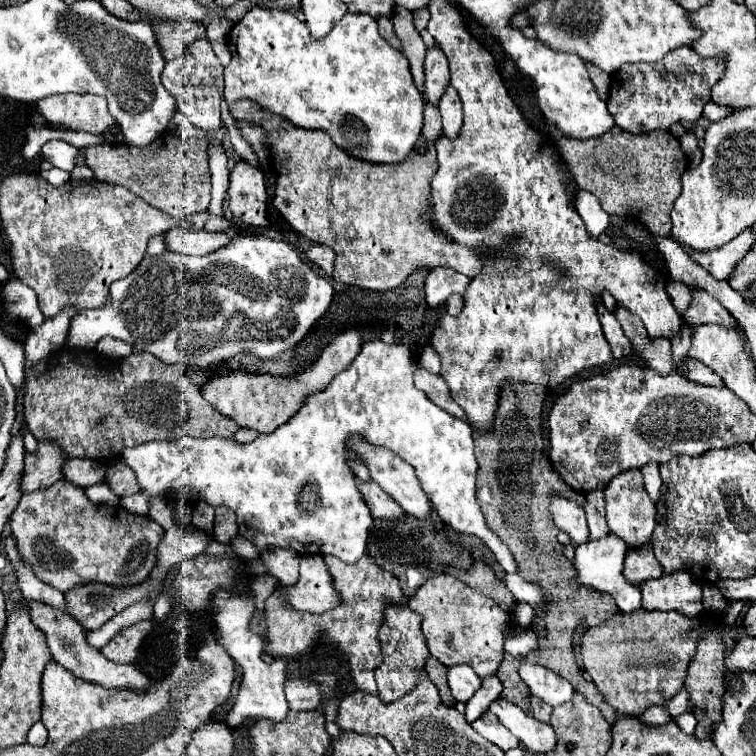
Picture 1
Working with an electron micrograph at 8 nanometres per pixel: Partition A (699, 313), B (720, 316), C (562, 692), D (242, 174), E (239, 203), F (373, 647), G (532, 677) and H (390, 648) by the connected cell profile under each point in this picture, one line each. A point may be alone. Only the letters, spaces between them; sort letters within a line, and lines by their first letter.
A B
C G
D E
F
H

